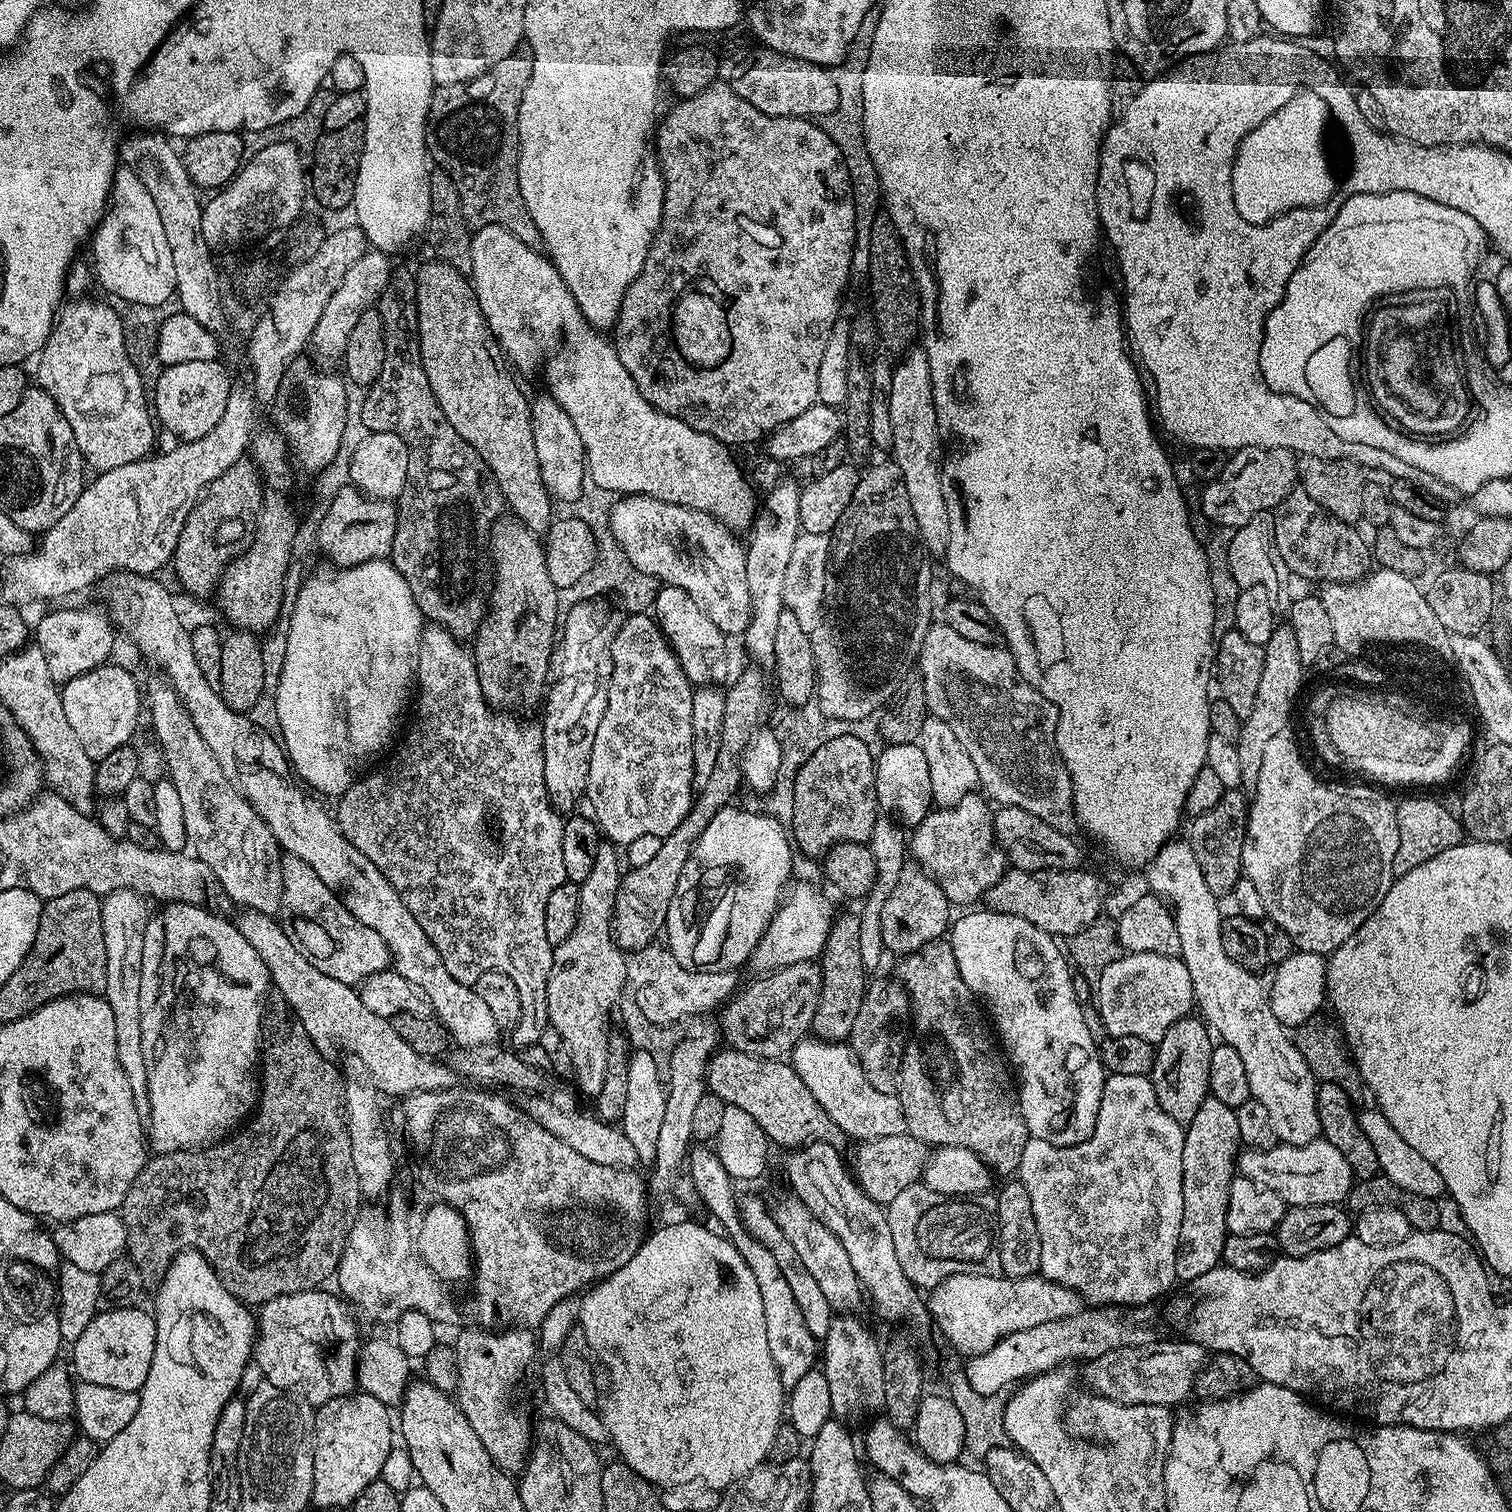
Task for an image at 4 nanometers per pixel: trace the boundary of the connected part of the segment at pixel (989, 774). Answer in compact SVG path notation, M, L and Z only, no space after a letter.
M936 622L920 644L918 669L929 713L942 718L942 722L954 730L958 742L962 742L962 750L970 754L978 769L979 787L985 788L983 791L993 801L996 799L997 805L1030 810L1034 818L1042 818L1042 822L1054 826L1054 830L1072 836L1078 828L1076 811L1072 808L1072 779L1056 749L1056 723L1060 711L1020 677L1016 659L1007 647L970 642L962 638L962 634L950 630L948 624Z

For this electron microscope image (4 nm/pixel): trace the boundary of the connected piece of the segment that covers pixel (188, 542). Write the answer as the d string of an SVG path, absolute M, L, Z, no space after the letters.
M248 458L239 460L226 470L226 474L218 474L218 478L214 478L194 510L190 510L170 561L170 568L176 571L177 582L190 595L211 597L225 568L252 543L260 509L266 503L260 482L262 475L256 464Z

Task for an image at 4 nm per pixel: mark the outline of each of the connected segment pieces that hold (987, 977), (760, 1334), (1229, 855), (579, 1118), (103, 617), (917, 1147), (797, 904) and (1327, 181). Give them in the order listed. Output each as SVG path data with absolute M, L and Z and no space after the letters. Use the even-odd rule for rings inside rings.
M976 910L965 911L965 916L957 915L951 921L950 943L954 962L958 962L962 982L966 982L973 996L986 1009L995 1035L1004 1032L999 1043L1008 1040L1007 1059L1014 1068L1024 1068L1023 1076L1018 1078L1018 1095L1029 1137L1050 1142L1059 1148L1086 1142L1090 1134L1094 1134L1094 1126L1098 1122L1098 1106L1102 1106L1106 1069L1100 1060L1097 1037L1092 1037L1092 1028L1080 1009L1076 988L1072 985L1073 969L1061 945L1059 948L1056 945L1059 943L1053 937L1026 922L1026 918L995 910L972 911ZM1028 1032L1056 1032L1056 1044L1036 1044L1036 1036L1028 1036Z
M684 1220L681 1224L668 1224L665 1228L650 1233L648 1237L645 1235L634 1258L630 1258L626 1266L610 1273L591 1287L579 1303L578 1326L586 1334L586 1342L599 1367L608 1371L608 1384L612 1387L612 1393L608 1396L608 1409L603 1409L602 1412L611 1447L614 1446L620 1451L619 1459L630 1465L643 1480L661 1489L683 1484L700 1484L704 1488L717 1490L725 1490L724 1488L728 1487L731 1489L769 1459L771 1443L774 1442L774 1436L786 1416L786 1390L779 1381L779 1371L770 1356L757 1279L728 1237L716 1232L711 1232L704 1224ZM723 1271L732 1276L732 1280L724 1280Z
M1240 788L1227 789L1218 803L1206 810L1206 814L1195 817L1192 823L1190 843L1194 850L1194 858L1198 858L1198 866L1202 866L1202 878L1206 878L1206 886L1216 897L1224 898L1233 891L1242 877L1242 850L1244 835L1248 833L1249 797Z
M532 1094L527 1098L528 1101L523 1101L522 1107L525 1112L528 1113L528 1116L534 1118L536 1122L541 1124L546 1130L550 1130L550 1134L554 1134L554 1138L562 1138L562 1142L566 1142L566 1146L570 1146L574 1150L578 1150L578 1154L582 1154L584 1158L590 1158L592 1162L598 1162L600 1166L614 1166L615 1168L631 1168L635 1169L638 1164L638 1150L634 1150L633 1144L630 1142L630 1138L626 1138L626 1134L624 1133L623 1127L613 1126L605 1122L605 1120L601 1120L599 1116L593 1114L591 1111L583 1112L582 1109L576 1108L576 1104L572 1100L564 1101L564 1100L551 1100L550 1097L544 1096L545 1094Z
M56 608L34 624L34 644L42 650L50 678L57 686L86 674L100 664L109 663L112 647L116 644L117 633L107 613L96 608Z
M899 1132L886 1138L874 1138L855 1145L856 1157L850 1160L850 1171L862 1191L875 1204L887 1205L906 1190L906 1186L921 1183L924 1168L928 1165L929 1145L918 1138Z
M808 884L791 892L792 889L783 897L780 907L772 917L771 926L751 954L750 964L757 968L757 973L775 972L778 968L785 968L803 960L815 961L826 946L828 931L834 919L831 902Z
M1296 92L1286 106L1274 110L1257 128L1248 132L1247 138L1236 151L1232 167L1232 197L1236 213L1248 224L1269 224L1275 216L1295 208L1314 208L1327 205L1336 184L1332 181L1332 168L1328 165L1328 152L1324 149L1324 131L1330 125L1330 113L1326 102L1313 92Z

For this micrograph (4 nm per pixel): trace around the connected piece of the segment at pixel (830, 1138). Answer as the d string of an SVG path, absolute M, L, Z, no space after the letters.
M725 1047L708 1061L706 1088L727 1107L746 1110L746 1114L762 1126L769 1141L773 1145L781 1144L784 1150L795 1150L805 1142L833 1144L839 1149L845 1147L844 1131L832 1121L826 1110L822 1110L822 1106L818 1106L818 1100L806 1090L806 1082L798 1078L787 1059L758 1058Z

